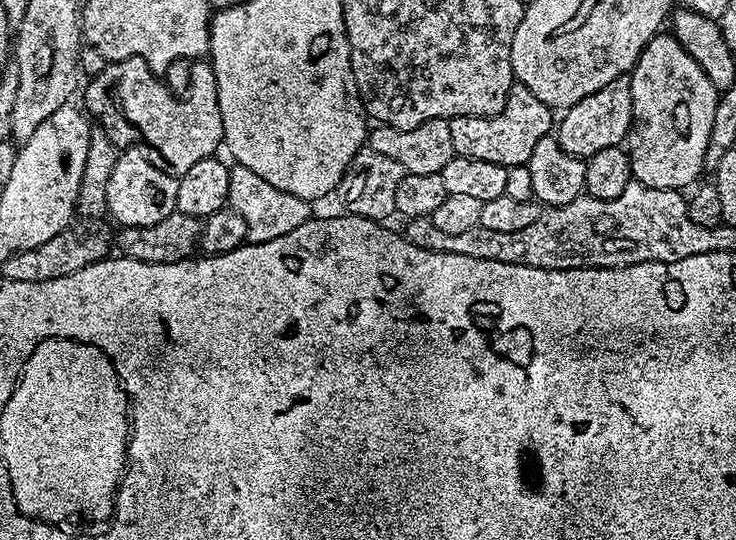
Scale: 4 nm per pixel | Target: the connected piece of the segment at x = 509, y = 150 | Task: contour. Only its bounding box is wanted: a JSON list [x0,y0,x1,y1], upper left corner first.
[448,83,554,169]

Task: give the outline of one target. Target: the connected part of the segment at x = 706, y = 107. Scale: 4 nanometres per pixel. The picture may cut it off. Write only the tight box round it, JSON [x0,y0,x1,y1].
[626,34,717,188]

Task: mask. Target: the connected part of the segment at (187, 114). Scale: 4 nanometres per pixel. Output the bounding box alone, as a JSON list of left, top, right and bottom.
[83,56,224,178]

